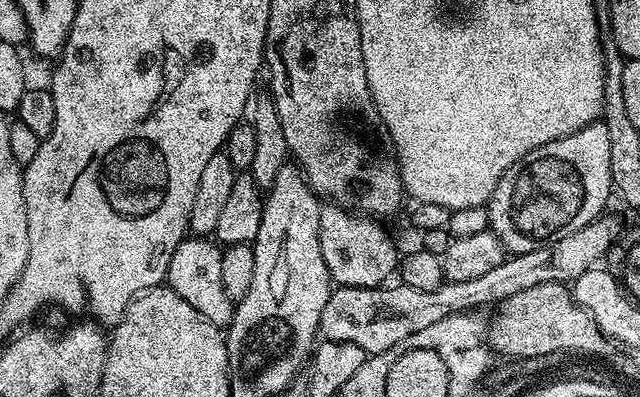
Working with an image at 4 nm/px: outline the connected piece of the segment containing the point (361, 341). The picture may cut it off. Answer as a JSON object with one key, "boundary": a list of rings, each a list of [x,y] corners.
{"boundary":[[[603,215],[580,227],[580,231],[563,233],[536,251],[507,256],[499,265],[492,267],[492,271],[476,279],[446,281],[436,291],[416,291],[416,287],[401,283],[390,283],[377,289],[340,285],[330,290],[328,303],[324,303],[324,311],[320,311],[318,331],[328,341],[356,343],[356,347],[363,349],[367,355],[383,353],[396,347],[396,343],[404,343],[408,335],[416,335],[416,331],[424,331],[424,327],[432,327],[432,323],[440,323],[440,319],[448,315],[481,310],[481,305],[492,301],[501,303],[516,295],[516,291],[526,291],[540,283],[572,283],[584,275],[584,271],[595,268],[601,262],[598,260],[613,247],[617,237],[617,219]]]}

